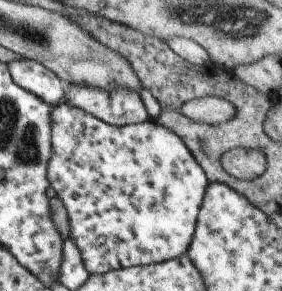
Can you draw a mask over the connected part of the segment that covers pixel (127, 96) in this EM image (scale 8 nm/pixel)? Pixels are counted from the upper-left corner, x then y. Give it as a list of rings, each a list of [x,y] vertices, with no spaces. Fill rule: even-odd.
[[[68,84],[62,101],[111,126],[121,127],[149,120],[143,102],[133,90],[99,90]]]

